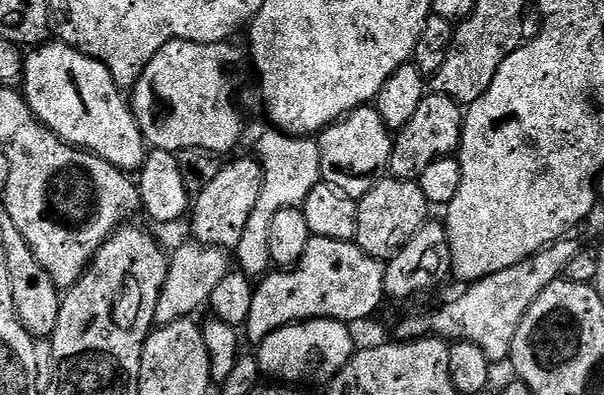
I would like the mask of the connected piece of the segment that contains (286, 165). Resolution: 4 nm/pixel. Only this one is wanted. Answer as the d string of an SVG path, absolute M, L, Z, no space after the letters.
M267 129L267 132L255 143L254 158L259 160L263 170L263 187L259 190L257 205L251 210L251 216L247 222L247 228L241 233L241 241L233 248L233 259L237 262L238 270L252 277L263 277L272 270L273 264L269 257L269 225L276 213L281 209L298 207L313 193L313 189L321 182L321 157L319 156L319 144L311 137L296 137L285 135L282 131Z

